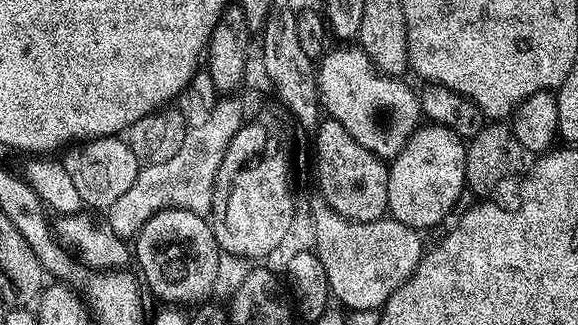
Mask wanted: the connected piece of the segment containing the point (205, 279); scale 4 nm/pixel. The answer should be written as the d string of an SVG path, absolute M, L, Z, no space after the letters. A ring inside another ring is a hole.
M166 208L153 214L153 218L145 222L145 226L133 241L133 260L134 263L139 263L139 268L143 271L141 280L146 291L151 291L157 299L164 300L162 303L167 306L195 306L206 301L210 297L207 295L214 290L215 283L219 280L219 259L219 243L215 241L208 217L198 216L184 208Z

